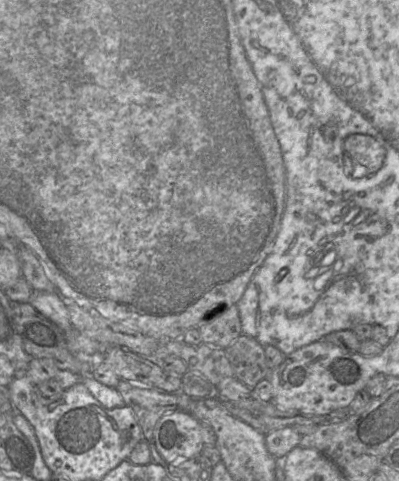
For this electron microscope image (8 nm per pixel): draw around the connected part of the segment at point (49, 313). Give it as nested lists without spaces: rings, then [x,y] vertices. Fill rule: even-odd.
[[[33,290],[28,302],[40,314],[57,325],[64,332],[73,329],[67,305],[57,293]]]

